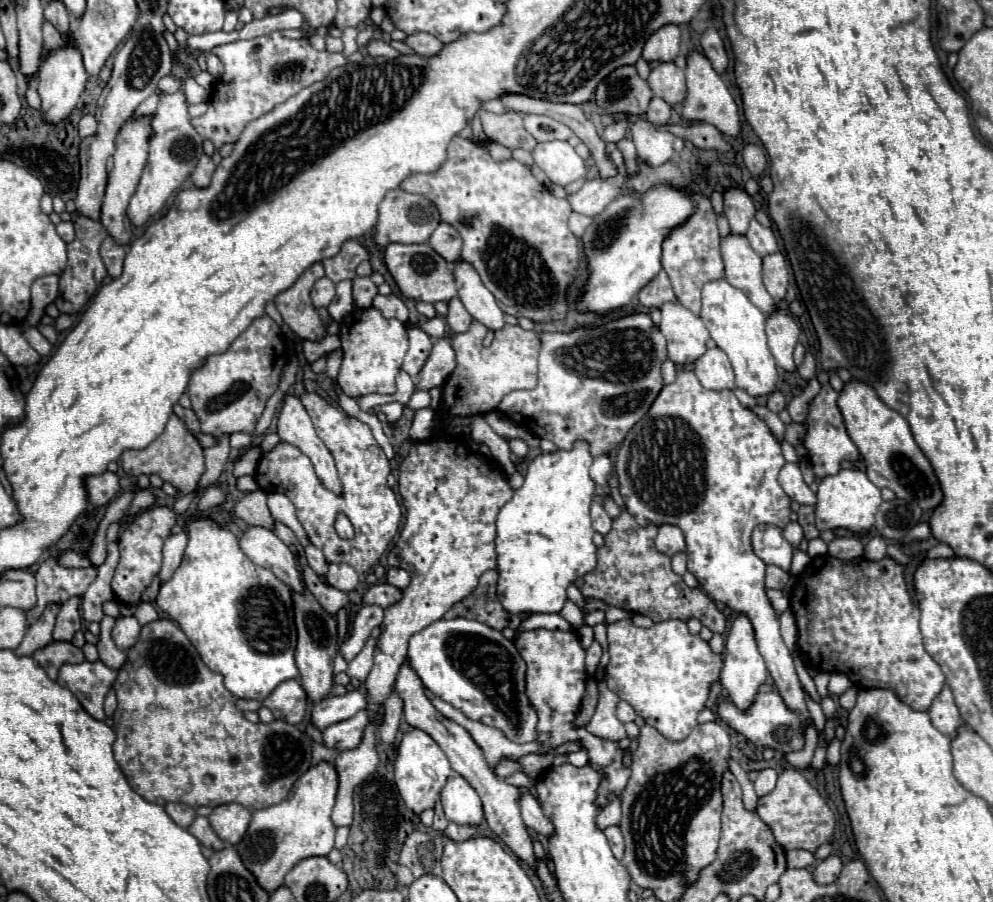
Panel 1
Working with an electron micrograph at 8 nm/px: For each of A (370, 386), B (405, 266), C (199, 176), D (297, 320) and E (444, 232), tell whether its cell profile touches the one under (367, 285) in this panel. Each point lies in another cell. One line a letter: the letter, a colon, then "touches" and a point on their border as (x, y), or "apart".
A: touches (363, 308)
B: apart
C: apart
D: apart
E: apart

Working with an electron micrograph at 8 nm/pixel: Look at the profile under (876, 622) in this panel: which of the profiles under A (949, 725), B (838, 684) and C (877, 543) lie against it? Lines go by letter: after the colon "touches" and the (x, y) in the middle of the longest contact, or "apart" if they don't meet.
A: touches (935, 697)
B: touches (845, 675)
C: touches (873, 559)

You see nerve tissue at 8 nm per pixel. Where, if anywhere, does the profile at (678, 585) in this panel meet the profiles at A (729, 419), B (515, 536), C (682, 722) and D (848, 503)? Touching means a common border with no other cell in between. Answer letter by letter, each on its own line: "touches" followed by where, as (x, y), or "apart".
A: touches (638, 522)
B: touches (592, 569)
C: touches (670, 619)
D: apart

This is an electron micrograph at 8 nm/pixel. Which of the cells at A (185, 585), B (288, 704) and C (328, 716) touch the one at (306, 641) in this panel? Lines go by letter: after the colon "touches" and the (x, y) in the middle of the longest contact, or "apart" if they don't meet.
A: touches (296, 635)
B: touches (303, 689)
C: touches (320, 699)

